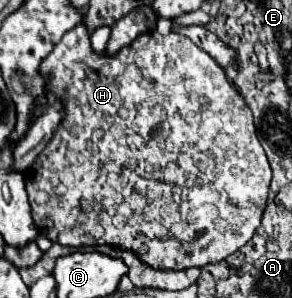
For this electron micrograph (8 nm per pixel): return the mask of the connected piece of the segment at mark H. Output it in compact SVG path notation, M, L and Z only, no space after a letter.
M79 22L73 30L65 32L59 44L55 44L51 54L41 62L39 72L43 78L47 78L47 82L45 82L45 92L35 98L35 114L31 116L31 124L35 122L39 110L49 108L51 94L57 102L63 104L63 114L65 114L51 142L35 158L35 162L25 174L31 214L33 214L35 226L45 238L61 246L71 246L71 248L109 244L121 250L131 250L145 266L151 266L155 270L175 270L175 272L187 270L187 268L203 268L207 264L217 264L251 240L253 232L261 224L261 216L267 206L267 194L269 194L269 182L271 182L273 170L255 134L253 114L245 102L245 96L229 82L225 70L207 52L195 46L187 36L177 34L177 32L159 34L157 30L145 32L137 36L129 46L123 46L117 54L109 54L109 52L99 54L91 48L85 22Z

